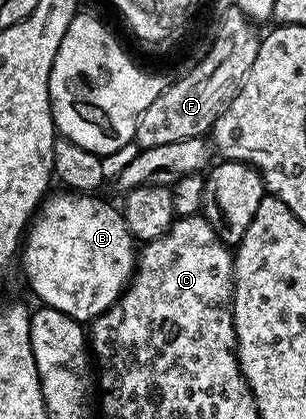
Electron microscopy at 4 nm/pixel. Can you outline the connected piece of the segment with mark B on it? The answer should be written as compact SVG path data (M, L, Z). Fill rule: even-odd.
M78 192L48 193L43 199L21 246L21 262L27 273L31 290L48 310L65 312L81 324L90 323L98 314L104 314L127 289L137 269L137 242L122 213L107 202L91 194Z

